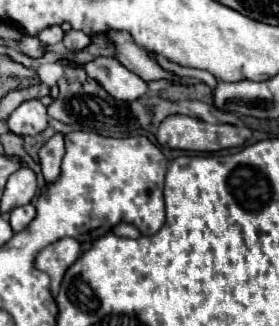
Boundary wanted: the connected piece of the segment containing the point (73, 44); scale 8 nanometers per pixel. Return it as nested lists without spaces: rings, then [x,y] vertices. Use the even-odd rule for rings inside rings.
[[[75,29],[67,31],[67,33],[65,33],[65,39],[63,39],[63,45],[65,45],[65,49],[67,49],[69,53],[79,53],[79,51],[83,51],[85,47],[89,47],[91,43],[93,43],[93,41],[91,41],[89,35],[85,35],[85,33],[81,33],[81,31],[75,31]]]

